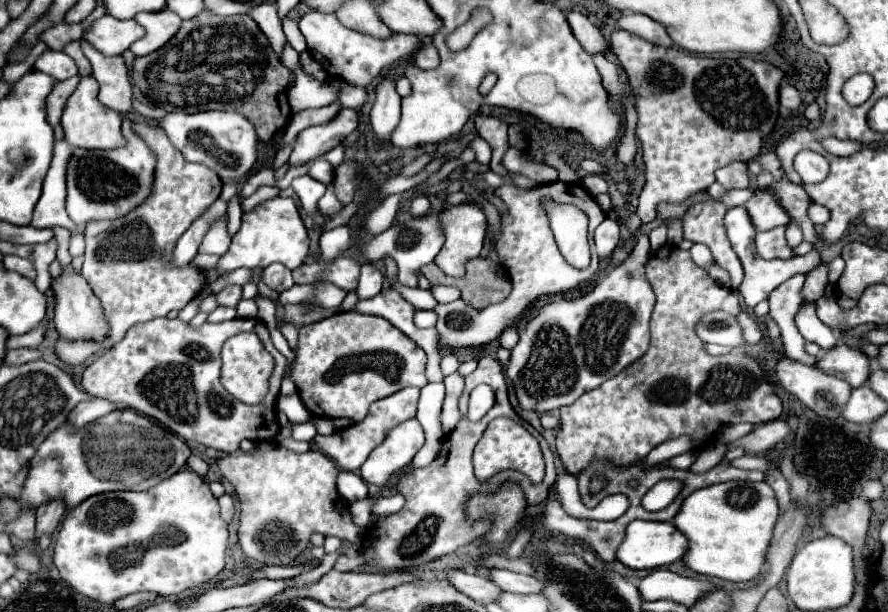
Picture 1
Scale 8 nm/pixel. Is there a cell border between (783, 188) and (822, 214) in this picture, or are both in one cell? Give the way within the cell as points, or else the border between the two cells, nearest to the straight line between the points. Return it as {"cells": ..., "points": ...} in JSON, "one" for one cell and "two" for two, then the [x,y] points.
{"cells":"two","points":[[812,203],[809,206],[808,215],[809,218],[812,220],[812,223],[815,224],[816,227]]}

